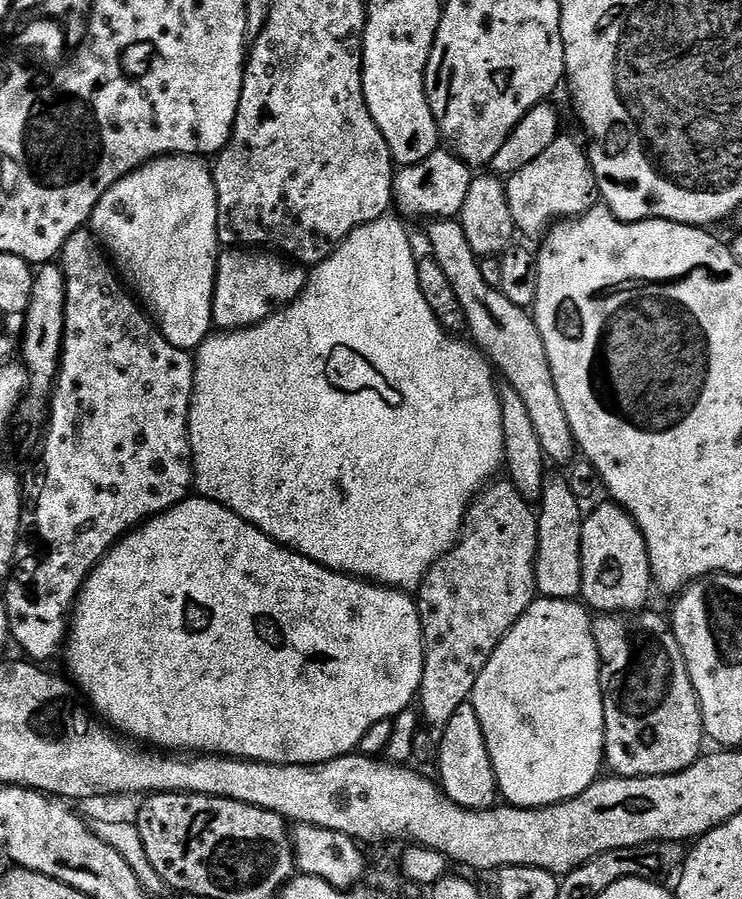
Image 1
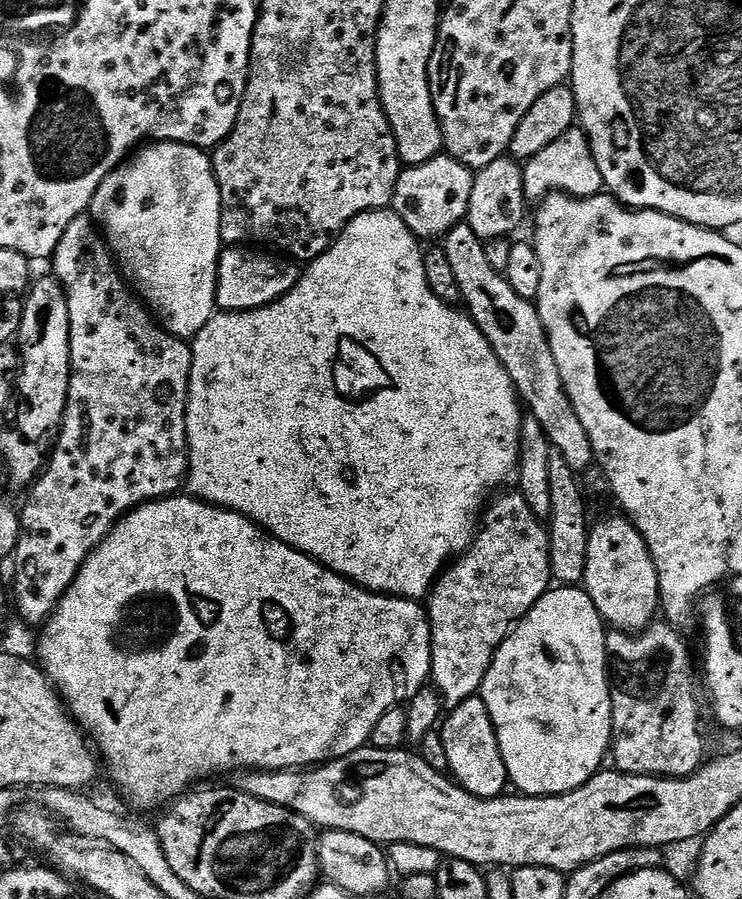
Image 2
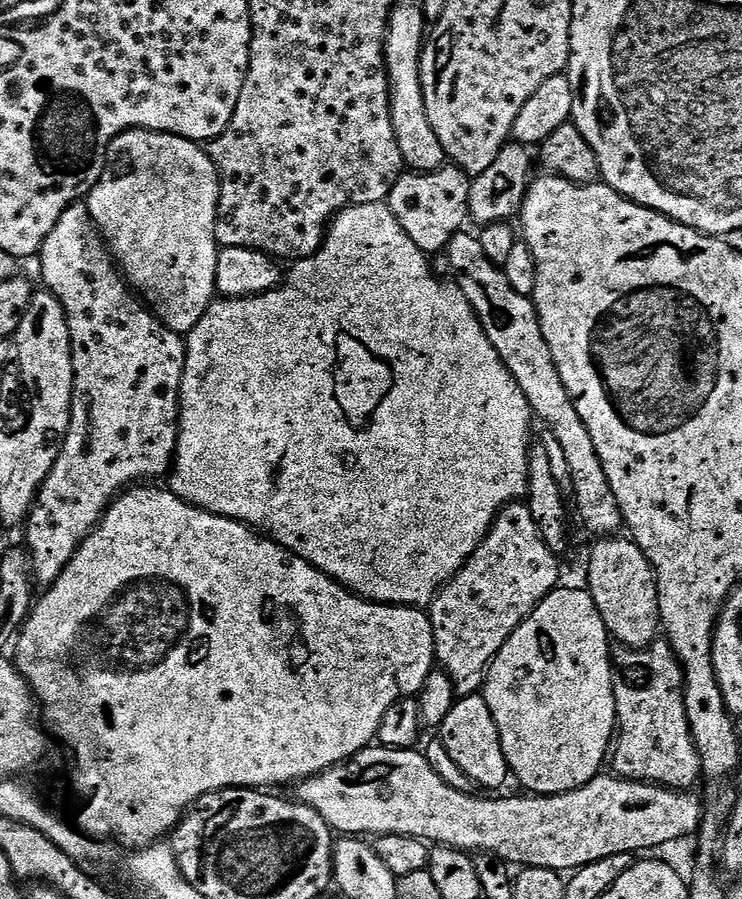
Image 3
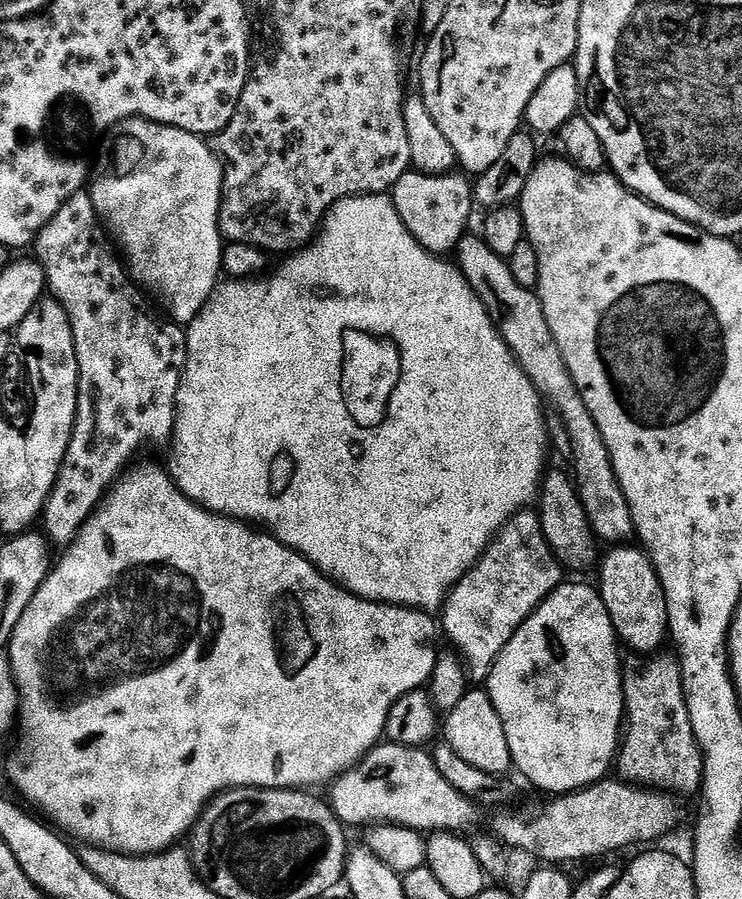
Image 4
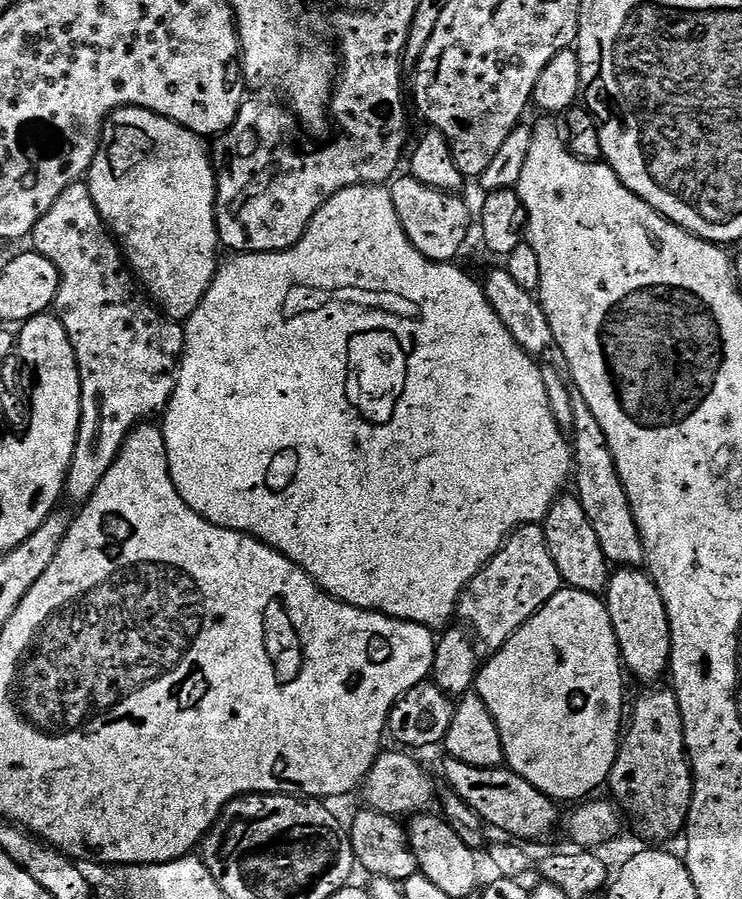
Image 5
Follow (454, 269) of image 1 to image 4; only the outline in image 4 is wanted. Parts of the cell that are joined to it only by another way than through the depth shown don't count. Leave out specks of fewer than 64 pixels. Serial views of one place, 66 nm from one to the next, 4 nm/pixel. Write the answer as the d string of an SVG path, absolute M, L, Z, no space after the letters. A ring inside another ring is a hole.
M464 235L456 245L455 263L466 282L470 282L474 294L478 294L482 306L488 308L490 318L496 323L496 329L500 331L508 349L515 354L521 370L530 378L541 397L548 399L549 396L553 406L560 411L564 428L568 431L568 444L572 447L572 464L576 467L576 491L580 493L580 501L586 510L586 518L593 534L597 541L604 543L605 540L608 546L620 546L631 541L628 539L633 539L634 529L630 506L622 494L622 486L618 486L618 478L614 474L610 454L602 442L602 434L590 410L586 410L582 402L576 383L554 342L554 334L550 334L550 326L546 322L539 295L533 289L522 287L514 278L505 257L494 254L494 250L490 250L490 246L479 235L472 235Z

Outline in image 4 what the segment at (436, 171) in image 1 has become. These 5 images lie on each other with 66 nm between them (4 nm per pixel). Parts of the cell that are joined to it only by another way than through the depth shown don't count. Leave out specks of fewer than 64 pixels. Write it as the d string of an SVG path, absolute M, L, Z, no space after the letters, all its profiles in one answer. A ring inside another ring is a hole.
M409 170L398 178L390 190L392 204L398 210L406 230L427 252L451 253L469 231L468 219L474 209L474 188L467 175L456 175L428 176L425 172Z

